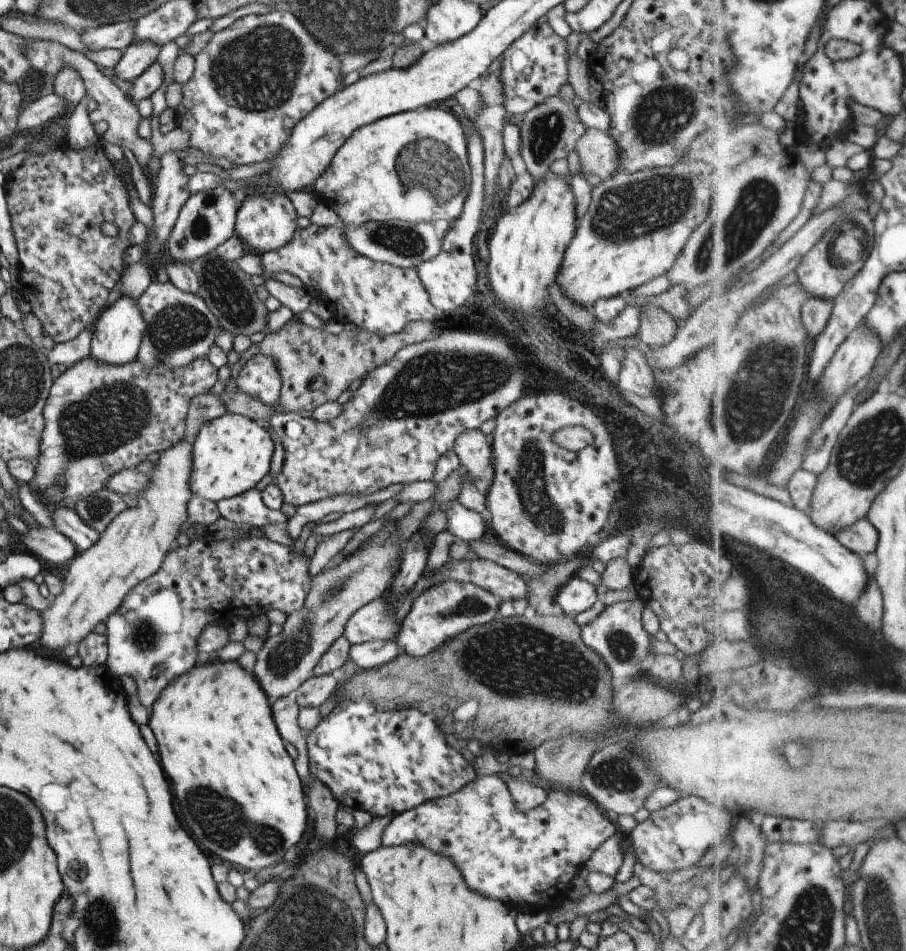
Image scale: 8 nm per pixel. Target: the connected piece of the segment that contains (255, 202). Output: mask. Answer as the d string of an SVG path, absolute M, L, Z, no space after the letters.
M250 193L241 200L234 219L234 234L245 247L245 252L261 255L268 251L279 250L288 244L296 230L298 218L289 198L280 193Z

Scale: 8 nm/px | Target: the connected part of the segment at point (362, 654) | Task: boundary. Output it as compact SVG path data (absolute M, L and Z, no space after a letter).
M374 639L359 645L351 645L348 658L355 663L357 670L381 668L397 656L397 645L393 640Z

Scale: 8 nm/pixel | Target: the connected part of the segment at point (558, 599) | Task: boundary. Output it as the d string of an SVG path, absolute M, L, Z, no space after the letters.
M573 574L564 585L558 588L553 602L557 603L563 614L574 618L577 614L591 608L599 599L598 595L600 594L594 586Z

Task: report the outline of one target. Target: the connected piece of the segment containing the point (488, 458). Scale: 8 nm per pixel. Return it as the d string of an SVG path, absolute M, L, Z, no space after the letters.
M478 429L463 432L454 441L452 452L460 466L466 469L478 493L485 497L492 484L492 446L489 438Z

